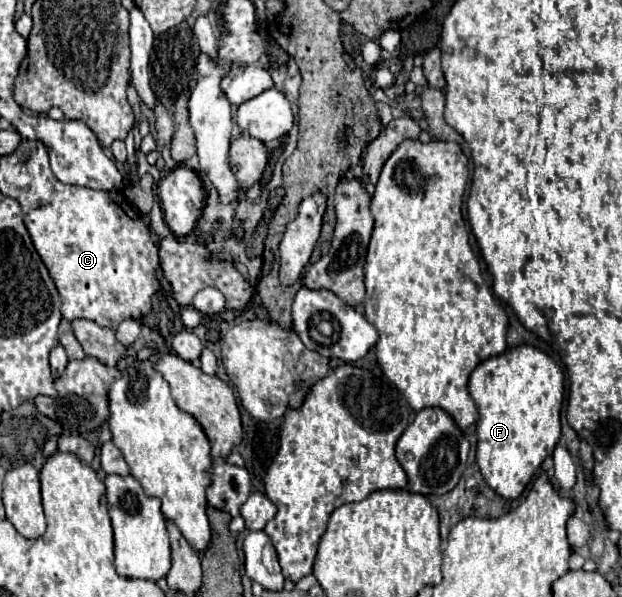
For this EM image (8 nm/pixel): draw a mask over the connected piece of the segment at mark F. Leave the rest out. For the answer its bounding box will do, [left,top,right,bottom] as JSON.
[468,345,564,499]

